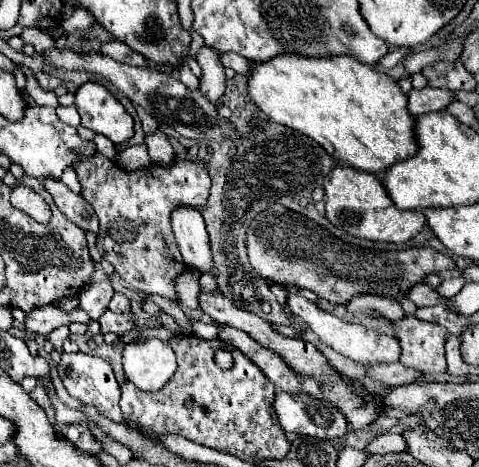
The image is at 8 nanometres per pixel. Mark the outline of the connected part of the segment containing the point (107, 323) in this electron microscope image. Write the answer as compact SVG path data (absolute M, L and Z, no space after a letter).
M107 310L101 318L99 318L99 324L101 324L101 334L123 334L127 330L133 330L135 328L135 314L133 312L111 312Z

